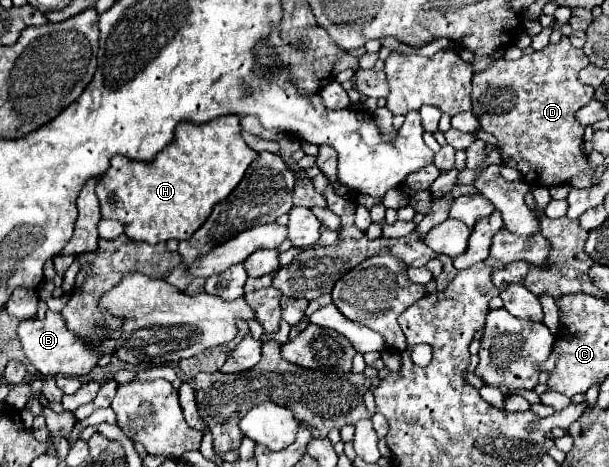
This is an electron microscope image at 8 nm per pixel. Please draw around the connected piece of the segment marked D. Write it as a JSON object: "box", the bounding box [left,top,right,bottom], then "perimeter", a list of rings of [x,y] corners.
{"box":[473,36,593,188],"perimeter":[[[567,36],[557,44],[549,44],[541,52],[533,52],[529,56],[521,56],[515,62],[495,60],[491,68],[473,74],[473,114],[481,122],[485,132],[491,132],[497,138],[497,148],[501,154],[501,164],[517,168],[529,186],[551,188],[557,184],[569,182],[573,176],[589,168],[587,156],[583,154],[583,126],[575,120],[575,112],[589,104],[593,98],[593,86],[581,84],[577,74],[589,66],[589,58],[583,50],[575,48]]]}

